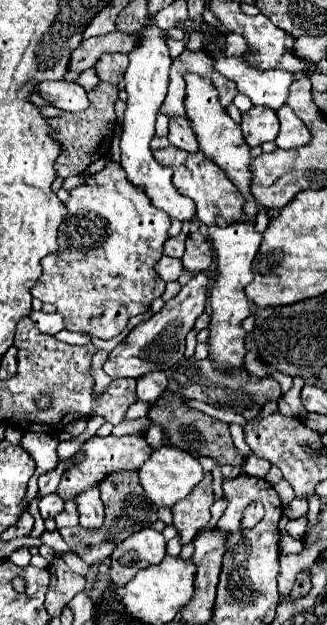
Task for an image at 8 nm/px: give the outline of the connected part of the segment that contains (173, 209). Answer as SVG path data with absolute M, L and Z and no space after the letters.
M152 20L140 30L140 34L142 34L142 40L140 40L138 48L128 54L130 66L124 74L126 92L128 92L128 100L126 100L128 108L126 108L126 116L124 116L124 134L122 134L122 142L120 142L120 150L122 150L120 164L126 170L128 180L134 186L142 186L146 196L152 200L152 204L156 208L170 214L170 218L190 220L196 212L192 200L178 194L178 190L172 184L172 170L158 164L152 156L152 150L150 150L150 140L154 138L156 114L158 114L158 110L164 102L166 90L168 90L168 72L172 66L172 58L168 54L164 32L158 26L154 26Z

